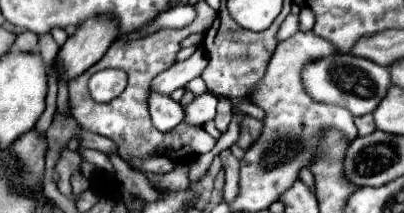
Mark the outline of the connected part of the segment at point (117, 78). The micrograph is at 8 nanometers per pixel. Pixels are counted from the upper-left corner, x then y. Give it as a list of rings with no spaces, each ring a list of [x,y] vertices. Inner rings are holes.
[[[100,70],[90,82],[88,90],[96,102],[110,102],[126,88],[126,72],[122,70]]]

